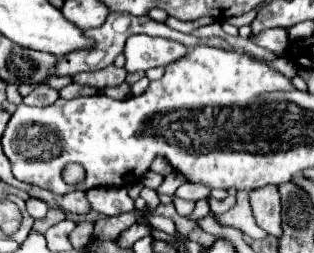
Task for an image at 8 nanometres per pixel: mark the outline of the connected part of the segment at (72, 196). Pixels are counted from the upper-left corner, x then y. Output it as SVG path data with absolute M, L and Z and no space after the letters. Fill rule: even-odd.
M44 192L42 200L62 208L64 212L72 212L72 214L88 214L92 210L92 206L86 198L86 192L70 192L70 194L64 194L64 196Z

